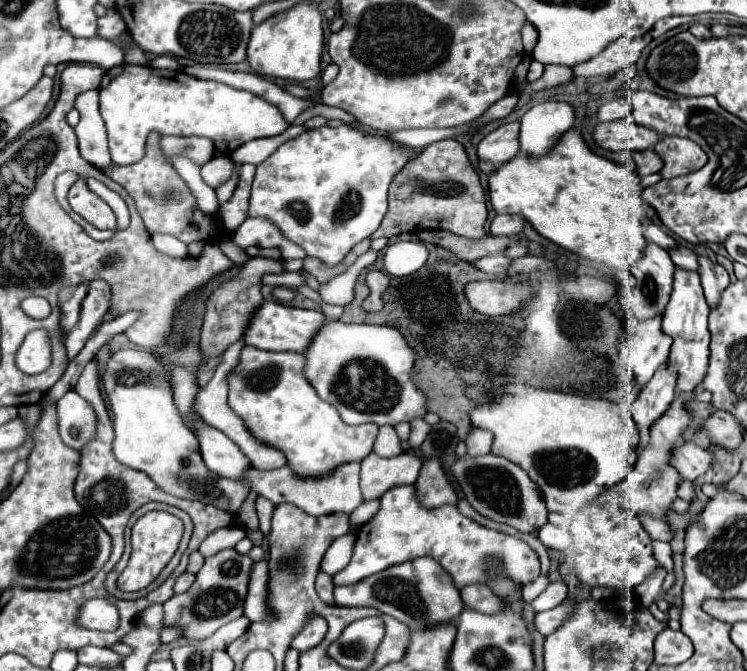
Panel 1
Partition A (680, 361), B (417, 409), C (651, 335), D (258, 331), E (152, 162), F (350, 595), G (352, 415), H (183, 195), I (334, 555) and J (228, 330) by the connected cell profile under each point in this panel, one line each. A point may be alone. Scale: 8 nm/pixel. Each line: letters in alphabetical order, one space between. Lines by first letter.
A
B G
C
D
E H
F
I
J

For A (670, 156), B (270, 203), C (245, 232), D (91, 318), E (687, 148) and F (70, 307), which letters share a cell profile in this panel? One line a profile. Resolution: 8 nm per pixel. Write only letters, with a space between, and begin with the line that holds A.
A E
B
C
D
F

